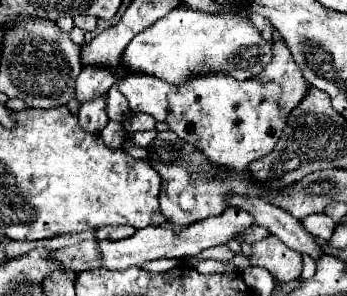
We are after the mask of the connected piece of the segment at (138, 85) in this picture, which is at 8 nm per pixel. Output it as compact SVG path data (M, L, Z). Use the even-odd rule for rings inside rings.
M130 74L118 80L118 90L130 102L132 112L150 114L154 120L166 120L166 96L172 90L168 82L150 74Z

